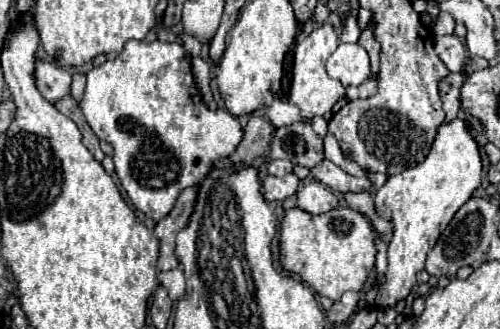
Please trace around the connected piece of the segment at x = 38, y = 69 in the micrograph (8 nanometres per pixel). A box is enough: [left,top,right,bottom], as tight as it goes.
[34,57,72,103]

